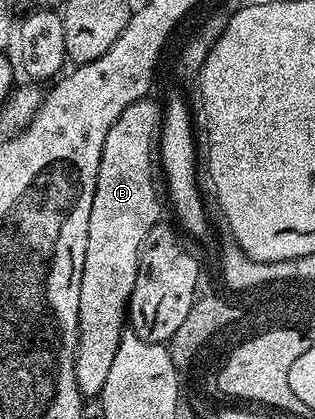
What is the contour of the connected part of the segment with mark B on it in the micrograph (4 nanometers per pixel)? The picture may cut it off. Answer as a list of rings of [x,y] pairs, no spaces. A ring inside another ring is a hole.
[[[143,100],[141,102],[133,102],[128,108],[124,108],[124,112],[120,112],[120,120],[116,120],[116,124],[112,124],[108,136],[104,140],[104,152],[100,156],[100,168],[96,176],[96,192],[92,200],[92,216],[88,216],[88,248],[84,252],[84,272],[80,276],[80,314],[78,316],[78,347],[76,348],[76,360],[74,367],[76,368],[76,384],[80,388],[83,399],[97,399],[101,395],[104,388],[104,380],[108,380],[108,371],[112,368],[112,359],[116,357],[116,348],[120,348],[120,340],[124,333],[124,327],[128,322],[128,303],[130,293],[136,284],[136,272],[138,271],[138,257],[142,251],[144,240],[148,236],[148,232],[152,232],[152,228],[163,217],[162,206],[164,210],[164,198],[154,187],[154,170],[156,174],[156,147],[159,137],[162,133],[162,106],[159,103],[150,102],[151,100]]]

